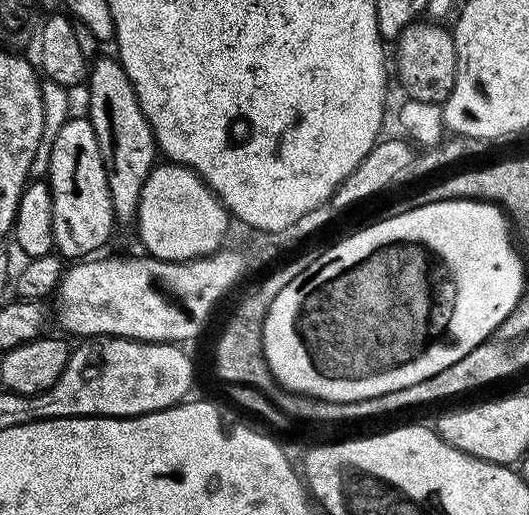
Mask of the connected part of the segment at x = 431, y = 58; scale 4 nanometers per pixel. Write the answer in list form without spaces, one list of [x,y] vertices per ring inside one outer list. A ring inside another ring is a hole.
[[[438,22],[409,24],[396,38],[398,44],[398,80],[402,83],[405,95],[411,100],[442,104],[454,85],[456,46],[454,34],[449,27]]]

